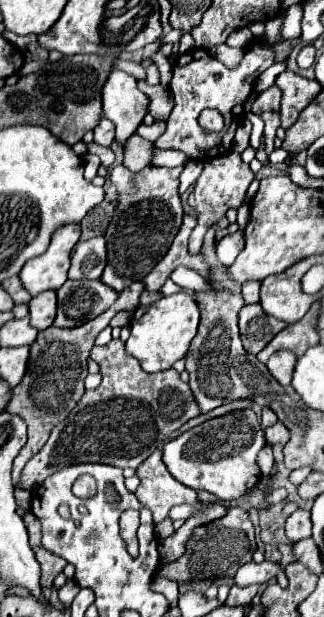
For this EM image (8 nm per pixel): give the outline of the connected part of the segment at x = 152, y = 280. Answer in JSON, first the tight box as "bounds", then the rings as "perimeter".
{"bounds":[142,214,212,292],"perimeter":[[[184,214],[180,232],[176,234],[168,254],[156,264],[156,268],[142,280],[144,282],[144,290],[146,292],[156,292],[158,288],[165,283],[171,273],[179,266],[185,266],[196,270],[198,274],[202,274],[206,278],[206,282],[212,286],[210,282],[210,266],[204,262],[202,254],[190,254],[188,252],[188,236],[192,232],[192,228],[196,226],[196,218],[190,214]]]}

